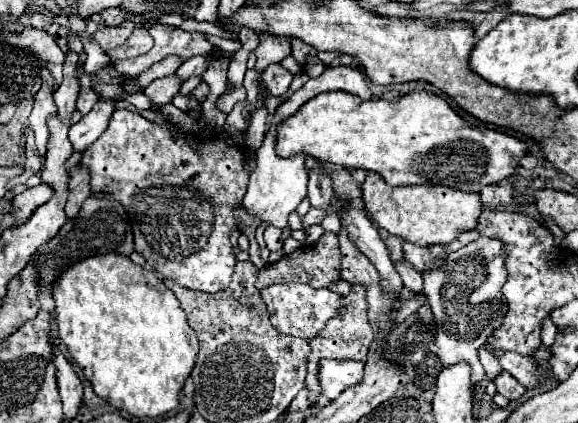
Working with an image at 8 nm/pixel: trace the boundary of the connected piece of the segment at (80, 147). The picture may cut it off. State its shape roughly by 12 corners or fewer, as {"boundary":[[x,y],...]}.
{"boundary":[[101,97],[69,139],[75,151],[85,151],[107,129],[115,111],[113,99]]}

